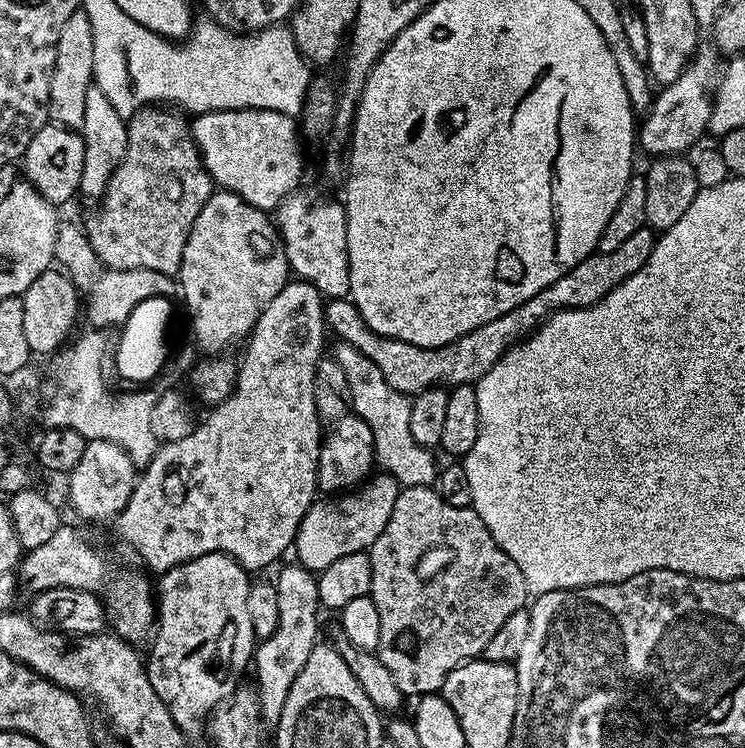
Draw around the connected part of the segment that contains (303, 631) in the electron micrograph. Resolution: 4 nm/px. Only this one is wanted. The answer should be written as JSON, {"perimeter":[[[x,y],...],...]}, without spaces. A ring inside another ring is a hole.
{"perimeter":[[[299,562],[286,565],[277,574],[274,587],[278,598],[278,626],[274,634],[263,637],[257,643],[254,653],[254,684],[260,697],[260,718],[268,726],[274,726],[282,718],[286,694],[290,694],[294,678],[298,678],[302,666],[306,666],[306,658],[310,658],[310,650],[314,650],[318,642],[319,636],[316,635],[320,632],[320,624],[316,621],[316,611],[322,608],[316,576]]]}

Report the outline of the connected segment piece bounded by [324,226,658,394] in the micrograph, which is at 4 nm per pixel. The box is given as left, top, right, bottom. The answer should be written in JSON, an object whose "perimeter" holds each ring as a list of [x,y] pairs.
{"perimeter":[[[646,226],[630,238],[626,238],[626,242],[618,246],[618,250],[593,252],[591,256],[578,262],[578,266],[562,274],[562,278],[534,294],[534,298],[530,298],[522,306],[502,314],[502,318],[494,318],[494,322],[486,322],[486,326],[478,326],[478,330],[470,330],[470,334],[462,334],[446,346],[423,348],[410,342],[380,336],[374,330],[370,330],[370,326],[366,326],[362,314],[348,298],[329,299],[324,310],[324,319],[331,335],[333,332],[337,336],[337,341],[354,346],[359,352],[366,354],[366,358],[370,358],[370,362],[374,362],[374,366],[382,370],[382,378],[386,378],[386,382],[390,382],[394,390],[415,394],[437,386],[475,385],[513,344],[531,336],[551,313],[566,308],[594,306],[599,300],[606,298],[610,290],[614,290],[623,280],[630,278],[630,274],[642,270],[642,266],[646,266],[646,258],[650,258],[654,250],[657,239],[657,233]]]}

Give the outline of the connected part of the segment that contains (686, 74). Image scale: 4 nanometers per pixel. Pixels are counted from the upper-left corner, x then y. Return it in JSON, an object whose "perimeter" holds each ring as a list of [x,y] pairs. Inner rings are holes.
{"perimeter":[[[701,47],[693,55],[684,72],[672,84],[665,84],[655,93],[652,106],[638,128],[638,144],[649,152],[649,157],[674,156],[697,147],[714,113],[714,85],[722,68],[722,60],[715,47]]]}

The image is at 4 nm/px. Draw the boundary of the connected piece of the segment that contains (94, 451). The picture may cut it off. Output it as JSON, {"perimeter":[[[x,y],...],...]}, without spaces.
{"perimeter":[[[89,440],[82,459],[69,473],[70,500],[73,508],[88,520],[106,520],[118,516],[129,501],[136,481],[136,466],[116,443]]]}

